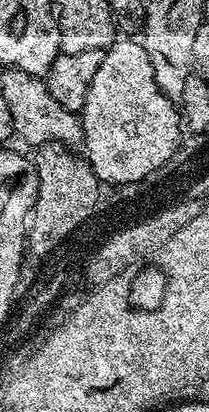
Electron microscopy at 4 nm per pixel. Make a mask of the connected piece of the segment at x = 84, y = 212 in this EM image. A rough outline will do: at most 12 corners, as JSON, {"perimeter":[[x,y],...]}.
{"perimeter":[[63,142],[35,151],[26,235],[44,258],[97,213],[100,184]]}

